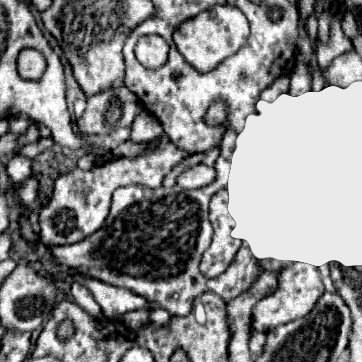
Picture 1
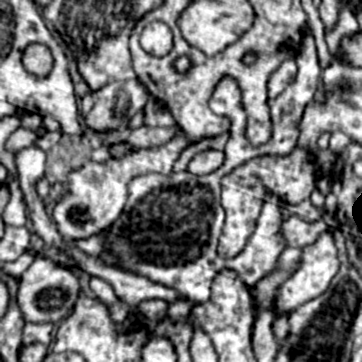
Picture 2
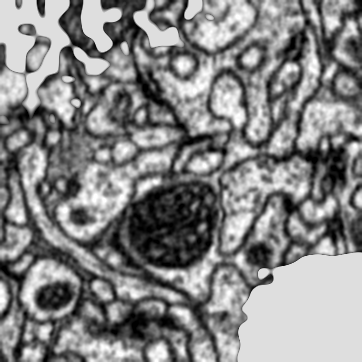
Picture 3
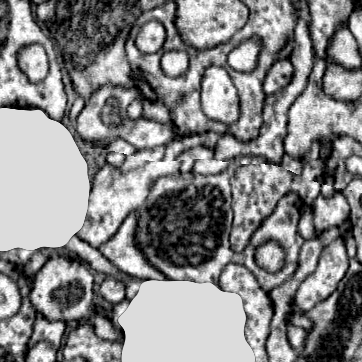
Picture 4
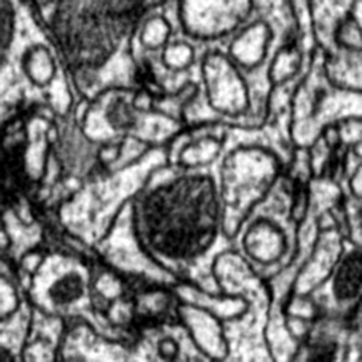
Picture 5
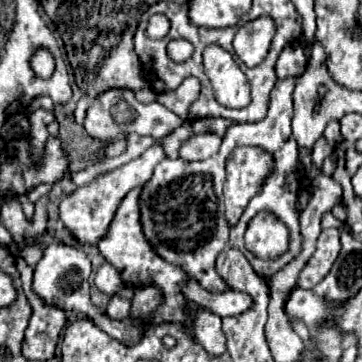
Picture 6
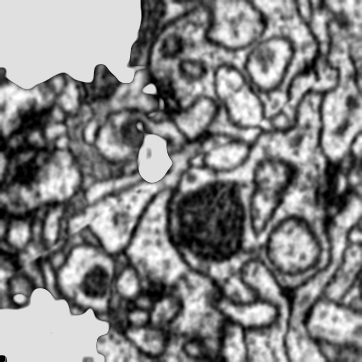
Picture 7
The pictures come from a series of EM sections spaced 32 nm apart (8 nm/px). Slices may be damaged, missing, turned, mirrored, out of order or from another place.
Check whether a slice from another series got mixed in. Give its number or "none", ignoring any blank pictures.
none

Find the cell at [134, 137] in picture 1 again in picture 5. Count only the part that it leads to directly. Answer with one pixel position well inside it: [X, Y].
[170, 106]

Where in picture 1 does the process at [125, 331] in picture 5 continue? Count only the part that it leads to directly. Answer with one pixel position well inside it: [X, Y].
[24, 299]

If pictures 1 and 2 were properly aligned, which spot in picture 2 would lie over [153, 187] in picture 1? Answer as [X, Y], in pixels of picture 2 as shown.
[165, 175]

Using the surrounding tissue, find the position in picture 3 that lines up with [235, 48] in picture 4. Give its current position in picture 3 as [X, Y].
[245, 49]

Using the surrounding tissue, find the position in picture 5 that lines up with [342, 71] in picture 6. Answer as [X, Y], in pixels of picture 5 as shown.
[341, 74]

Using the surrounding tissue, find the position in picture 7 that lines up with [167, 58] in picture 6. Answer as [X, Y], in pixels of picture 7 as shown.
[180, 78]

